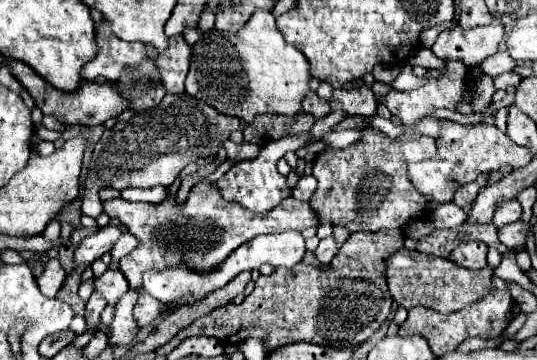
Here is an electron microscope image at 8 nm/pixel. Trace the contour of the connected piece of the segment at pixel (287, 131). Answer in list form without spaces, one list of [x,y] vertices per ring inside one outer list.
[[[300,113],[294,117],[258,115],[252,125],[246,125],[244,141],[264,147],[264,141],[276,141],[282,139],[284,135],[302,135],[304,131],[310,131],[312,125],[314,119],[308,113]]]

